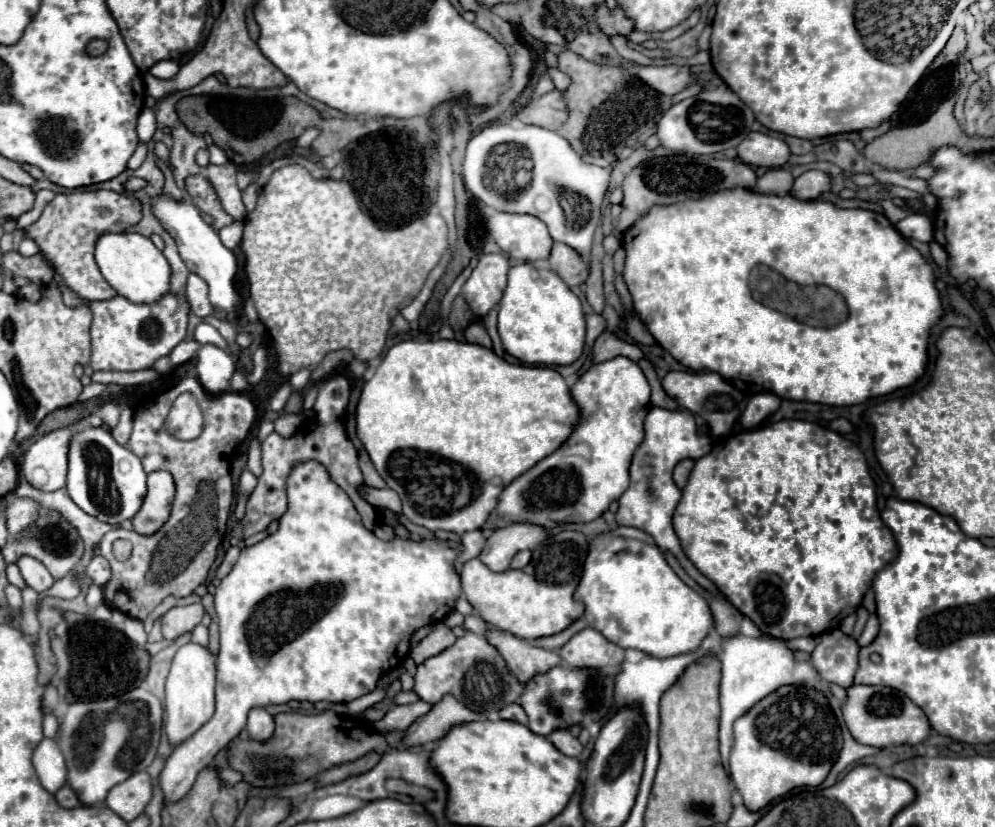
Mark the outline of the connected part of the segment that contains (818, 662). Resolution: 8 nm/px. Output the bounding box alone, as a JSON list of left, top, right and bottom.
[810,630,860,688]

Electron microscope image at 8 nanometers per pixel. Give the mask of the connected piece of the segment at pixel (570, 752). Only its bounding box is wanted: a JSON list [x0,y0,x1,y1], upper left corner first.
[548,730,582,758]

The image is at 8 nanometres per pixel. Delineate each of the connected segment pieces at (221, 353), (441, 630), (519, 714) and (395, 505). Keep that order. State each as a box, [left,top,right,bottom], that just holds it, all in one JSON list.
[[196,344,234,394],[410,624,456,664],[500,704,528,724],[360,486,400,512]]

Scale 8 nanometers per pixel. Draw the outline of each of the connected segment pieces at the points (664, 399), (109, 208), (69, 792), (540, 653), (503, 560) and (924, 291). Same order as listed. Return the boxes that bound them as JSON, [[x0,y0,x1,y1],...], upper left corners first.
[[638,358,678,410],[26,190,142,300],[56,782,80,808],[486,630,562,684],[478,522,548,572],[622,188,942,406]]

